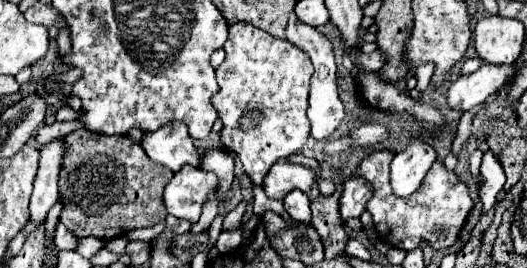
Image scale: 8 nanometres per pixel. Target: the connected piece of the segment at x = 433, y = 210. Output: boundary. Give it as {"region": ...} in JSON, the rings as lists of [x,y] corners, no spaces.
{"region":[[[376,150],[368,158],[364,158],[358,168],[352,172],[352,176],[364,178],[368,184],[372,184],[372,198],[366,202],[366,210],[372,214],[372,222],[376,228],[378,238],[394,248],[400,250],[414,250],[420,242],[430,244],[434,250],[446,250],[452,244],[456,244],[468,214],[474,208],[474,202],[470,198],[468,186],[446,166],[436,160],[434,166],[428,170],[426,178],[422,180],[422,186],[408,198],[394,198],[392,188],[388,186],[388,170],[390,170],[390,154],[396,154],[394,150]]]}

